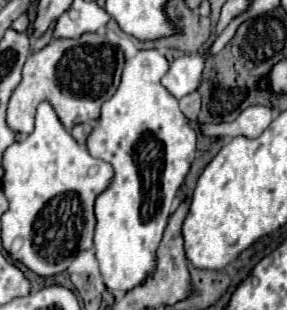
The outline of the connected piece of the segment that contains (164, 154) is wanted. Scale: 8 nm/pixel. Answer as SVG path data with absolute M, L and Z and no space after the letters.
M157 49L139 51L133 59L127 61L123 69L123 79L117 93L107 99L101 107L99 127L87 139L87 149L95 159L107 161L115 169L111 185L95 201L95 257L99 261L101 277L107 289L131 291L143 285L155 271L155 251L161 243L163 229L171 215L171 203L181 187L193 159L195 159L195 139L197 133L189 125L189 119L179 111L177 99L161 85L163 75L167 73L169 63Z

